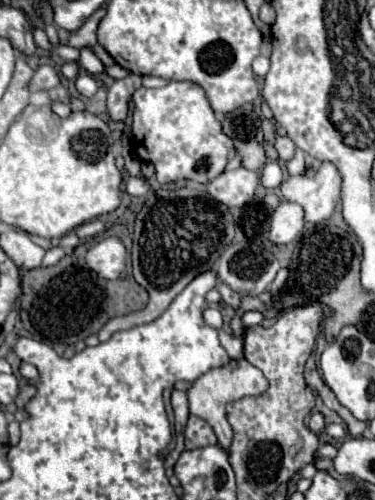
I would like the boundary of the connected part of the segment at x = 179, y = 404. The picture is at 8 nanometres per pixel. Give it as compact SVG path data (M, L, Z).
M172 391L170 403L172 403L172 409L174 409L174 429L176 429L176 435L180 435L184 431L184 425L186 425L186 419L188 419L186 393L184 391Z

